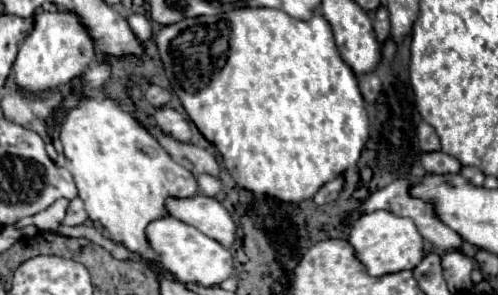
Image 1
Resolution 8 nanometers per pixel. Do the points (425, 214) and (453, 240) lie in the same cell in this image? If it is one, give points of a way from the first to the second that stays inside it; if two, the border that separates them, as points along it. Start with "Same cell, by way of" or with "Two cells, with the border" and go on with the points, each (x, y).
Same cell, by way of (439, 227)

